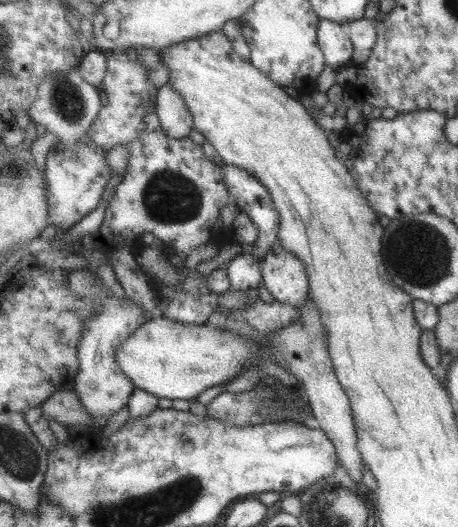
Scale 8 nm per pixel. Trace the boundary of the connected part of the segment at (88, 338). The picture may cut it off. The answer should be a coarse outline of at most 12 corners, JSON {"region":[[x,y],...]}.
{"region":[[70,270],[96,298],[78,344],[73,390],[94,421],[120,411],[135,385],[116,352],[149,317],[91,270]]}

